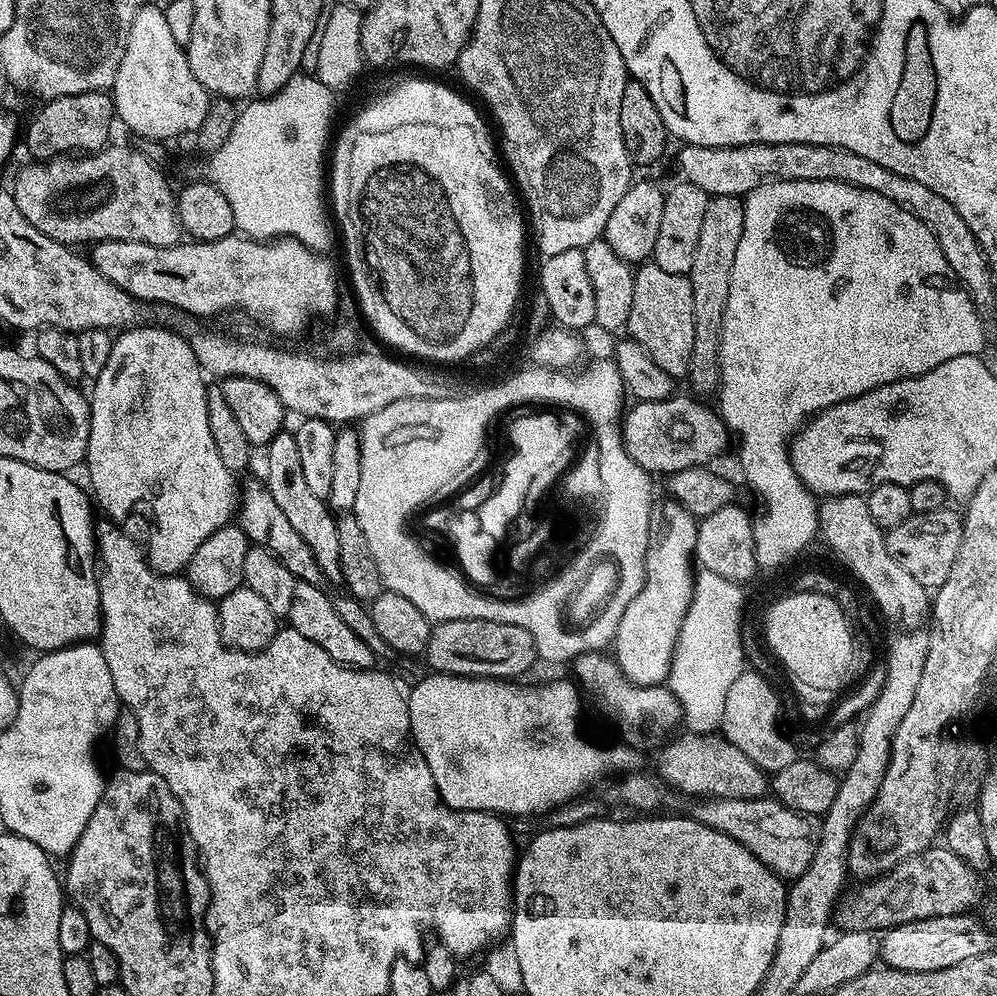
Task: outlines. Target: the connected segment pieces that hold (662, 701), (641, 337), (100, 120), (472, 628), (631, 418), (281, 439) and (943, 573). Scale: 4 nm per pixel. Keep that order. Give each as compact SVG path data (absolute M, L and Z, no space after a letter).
M603 651L587 652L571 661L571 675L575 683L587 695L589 692L593 702L612 719L613 726L620 731L619 739L627 747L637 750L659 749L677 731L676 723L679 720L681 723L682 709L678 698L666 686L635 684L630 678L626 678L626 674L611 655L604 655L608 654Z
M645 262L635 269L634 294L631 299L627 335L658 366L673 378L687 377L694 354L694 298L692 284L687 276L666 274L658 265Z
M109 93L63 95L62 98L45 101L40 107L40 112L26 130L26 146L33 161L52 160L56 156L73 152L100 151L107 145L111 120L115 117Z
M442 620L432 624L432 633L428 639L426 657L428 656L429 669L432 672L445 672L451 676L486 676L489 680L515 681L523 672L532 668L532 663L537 663L534 638L522 626L510 626L502 622L489 620Z
M673 394L666 400L633 403L622 416L626 454L649 474L671 474L687 468L703 468L728 448L730 436L715 411L703 408L691 395Z
M281 430L269 444L263 445L264 476L262 483L270 490L274 502L282 510L282 514L294 526L294 530L302 537L302 542L310 546L310 554L314 554L314 562L323 570L325 577L334 582L340 580L340 563L338 562L338 530L336 516L328 507L325 497L313 494L302 474L302 461L298 455L298 442L291 431Z
M945 506L933 512L918 512L906 522L887 529L884 534L886 550L890 550L890 558L906 570L917 582L929 590L935 590L950 578L950 570L958 558L958 546L964 541L964 522L959 511L951 512Z

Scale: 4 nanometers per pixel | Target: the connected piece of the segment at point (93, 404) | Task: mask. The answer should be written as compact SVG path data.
M133 326L133 327L131 327L131 328L129 328L129 329L127 329L127 330L124 330L124 331L121 331L121 332L120 332L120 333L119 333L119 335L117 335L117 336L116 336L116 337L115 337L115 339L113 339L113 341L112 341L112 349L111 349L111 350L110 350L110 359L108 359L108 361L107 361L107 362L106 362L106 366L105 366L105 367L104 367L104 368L103 368L103 370L102 370L102 374L101 374L101 375L100 375L100 376L97 376L97 377L95 377L95 380L94 380L94 383L93 383L93 384L96 384L96 385L94 385L94 386L93 386L93 388L92 388L92 392L91 392L91 391L90 391L90 399L89 399L89 402L88 402L88 409L89 409L89 410L90 410L90 436L89 436L89 438L88 438L88 449L87 449L87 450L86 450L86 454L85 454L85 455L84 455L84 458L83 458L83 463L84 463L84 464L85 464L85 465L87 465L87 464L88 464L88 480L89 480L89 482L90 482L90 483L92 483L92 488L91 488L91 487L90 487L90 492L91 492L91 495L92 495L92 496L93 496L93 497L94 497L94 500L95 500L95 503L96 503L96 504L97 504L97 505L98 505L98 508L99 508L99 504L98 504L98 503L100 503L100 508L101 508L101 510L102 510L102 511L104 511L104 513L103 513L103 515L104 515L104 516L105 516L105 517L107 517L107 519L109 519L109 520L111 520L111 521L112 521L112 523L114 523L114 524L119 524L119 525L121 525L121 526L122 526L122 527L123 527L123 529L124 529L124 531L125 531L125 532L127 532L127 533L128 533L128 535L129 535L129 536L133 536L133 537L134 537L134 538L135 538L135 540L136 540L136 543L137 543L137 544L139 544L139 545L140 545L140 547L141 547L141 548L143 548L143 549L144 549L144 558L145 558L145 560L147 560L147 562L148 562L148 564L149 564L149 566L150 566L150 567L152 567L152 568L153 568L153 569L154 569L154 571L156 571L156 572L161 572L161 573L162 573L162 575L163 575L163 576L174 576L174 575L177 575L177 574L180 574L180 573L183 573L183 572L184 572L184 571L185 571L185 569L187 569L187 566L188 566L188 563L189 563L189 562L190 562L190 558L194 558L194 550L198 550L198 546L202 546L202 542L206 542L206 538L210 538L210 534L214 534L214 530L218 530L218 529L219 529L219 528L223 528L223 527L225 527L225 525L227 525L227 524L228 524L228 523L229 523L229 521L231 521L231 520L228 520L228 519L230 519L230 518L231 518L231 516L232 516L232 519L233 519L233 517L235 517L235 516L236 516L236 515L237 515L237 512L238 512L238 483L237 483L237 484L236 484L236 480L237 480L237 477L236 477L236 476L235 476L235 475L234 475L234 473L232 473L232 471L231 471L231 470L230 470L230 469L229 469L229 468L227 468L227 467L226 467L226 466L222 466L222 454L218 454L218 446L214 446L214 434L210 434L210 418L209 418L209 417L208 417L208 411L207 411L207 410L206 410L206 398L207 398L207 397L208 397L208 388L207 388L207 387L206 387L206 383L205 383L205 384L204 384L204 380L206 380L206 376L205 376L205 373L204 373L204 372L203 372L203 371L202 371L202 369L201 369L201 366L200 366L200 364L199 364L199 362L198 362L198 361L197 361L197 360L196 360L196 358L195 358L195 354L194 354L194 350L193 350L193 349L192 349L192 348L191 348L191 346L190 346L190 344L189 344L189 341L188 341L188 340L187 340L187 339L185 339L185 337L184 337L184 336L183 336L183 338L182 338L182 337L180 337L180 336L179 336L179 334L178 334L178 333L176 333L176 332L171 332L171 330L170 330L170 329L168 329L168 328L140 328L140 327L141 327L141 326Z

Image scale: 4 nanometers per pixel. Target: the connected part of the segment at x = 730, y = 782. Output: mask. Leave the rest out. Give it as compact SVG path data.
M720 734L677 735L659 749L658 775L669 788L689 798L759 800L769 791L769 777Z

